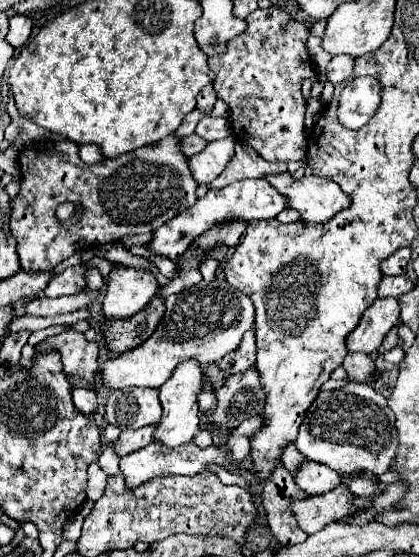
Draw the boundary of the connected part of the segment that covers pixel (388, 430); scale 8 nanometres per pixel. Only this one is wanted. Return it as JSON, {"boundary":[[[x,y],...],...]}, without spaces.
{"boundary":[[[346,383],[334,391],[322,391],[308,407],[296,449],[310,461],[322,463],[340,475],[372,473],[374,477],[388,471],[396,453],[396,427],[394,413],[386,399],[368,383]]]}

